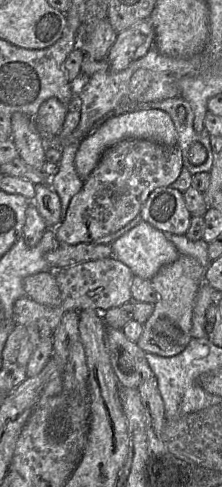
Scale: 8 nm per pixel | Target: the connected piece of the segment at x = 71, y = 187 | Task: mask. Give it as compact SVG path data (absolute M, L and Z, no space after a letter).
M74 143L62 149L59 161L59 172L54 176L48 176L48 183L59 196L61 201L61 222L65 217L69 203L83 187L83 181L79 178L75 167L75 156L80 144Z

